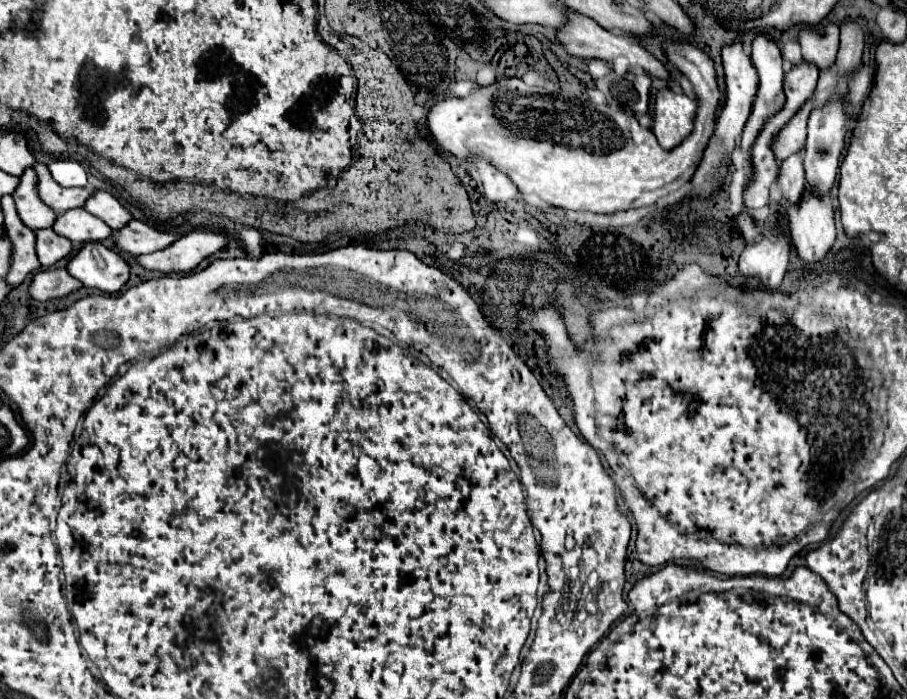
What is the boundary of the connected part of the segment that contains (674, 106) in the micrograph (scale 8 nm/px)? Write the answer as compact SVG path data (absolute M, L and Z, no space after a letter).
M660 89L654 99L652 131L662 149L674 149L694 127L696 103L672 89Z

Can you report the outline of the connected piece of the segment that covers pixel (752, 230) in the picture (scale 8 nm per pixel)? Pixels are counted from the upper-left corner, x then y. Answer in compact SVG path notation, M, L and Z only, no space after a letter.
M742 211L742 213L738 215L738 219L736 219L736 229L744 235L746 243L760 239L760 235L758 235L758 231L756 231L756 223L754 223L754 219L748 215L748 211Z

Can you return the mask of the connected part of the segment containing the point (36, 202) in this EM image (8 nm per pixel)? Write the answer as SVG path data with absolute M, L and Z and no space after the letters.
M26 169L26 173L20 177L22 185L18 185L18 193L14 193L16 209L22 219L22 223L34 231L52 227L56 221L54 209L50 209L42 199L38 197L38 175L34 169Z

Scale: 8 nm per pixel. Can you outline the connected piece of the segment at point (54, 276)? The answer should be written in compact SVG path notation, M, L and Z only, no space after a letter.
M46 269L34 277L30 285L30 295L32 299L38 299L38 301L50 301L50 299L66 297L78 291L80 287L82 283L74 279L66 269Z

